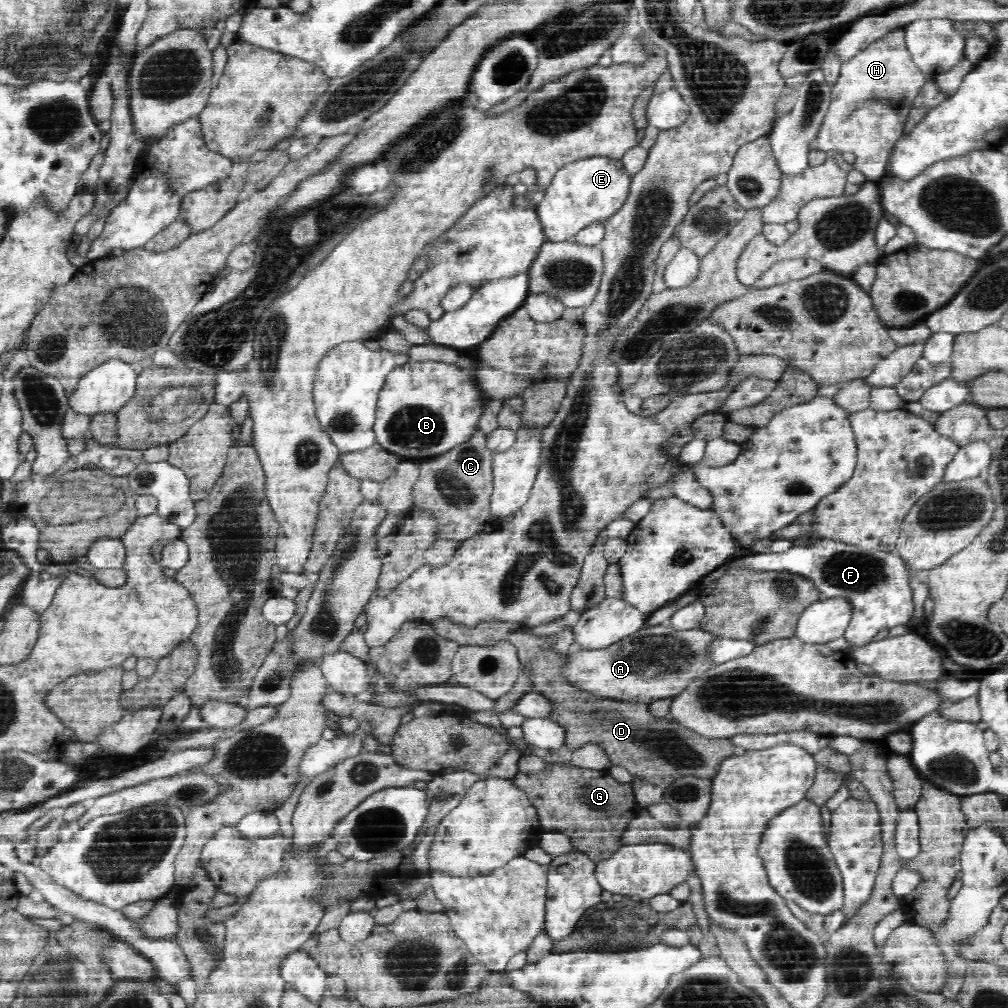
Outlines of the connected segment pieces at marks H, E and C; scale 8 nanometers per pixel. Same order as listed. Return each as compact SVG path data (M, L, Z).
M904 28L887 32L861 51L854 58L850 58L850 61L843 62L839 77L831 87L831 103L827 115L810 150L822 150L827 153L852 152L855 155L853 167L858 168L866 180L878 182L886 175L893 144L903 133L912 102L916 100L920 88L927 83L928 78L913 62L906 46Z
M593 156L565 164L546 188L537 213L547 241L570 240L593 221L605 221L612 216L628 197L631 174L626 172L621 160Z
M478 430L467 443L419 465L419 477L412 488L413 508L433 516L439 539L463 542L493 526L490 502L494 459L494 453L488 450L487 436Z

